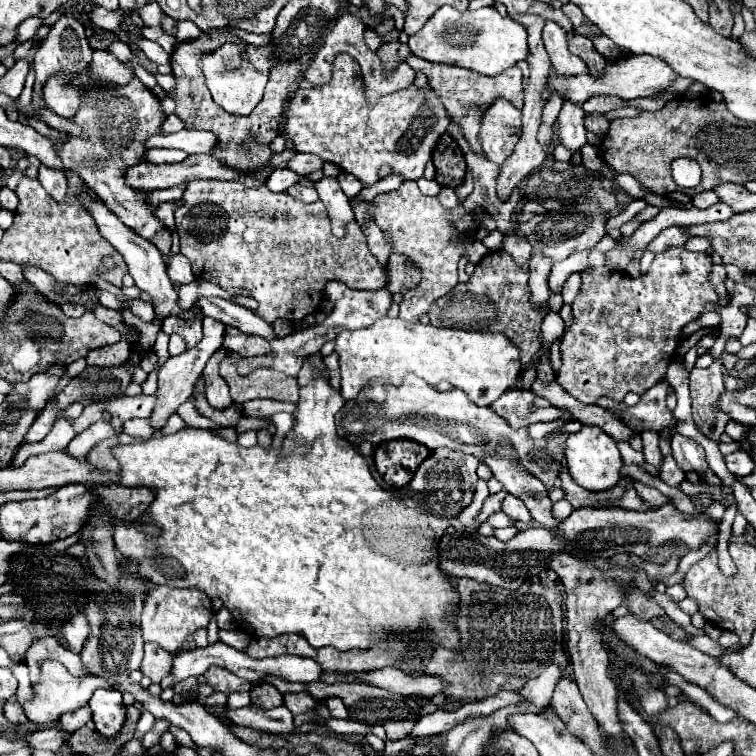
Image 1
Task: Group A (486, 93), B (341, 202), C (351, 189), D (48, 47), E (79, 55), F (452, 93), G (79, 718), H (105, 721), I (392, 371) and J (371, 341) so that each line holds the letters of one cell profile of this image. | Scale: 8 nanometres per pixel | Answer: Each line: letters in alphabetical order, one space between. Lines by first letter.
A F
B
C
D E
G
H
I J

